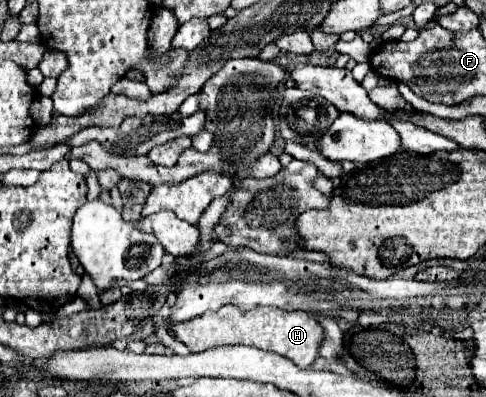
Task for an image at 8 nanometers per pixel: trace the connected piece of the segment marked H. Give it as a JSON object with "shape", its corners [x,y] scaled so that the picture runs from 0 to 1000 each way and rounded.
{"shape":[[[461,768],[449,783],[428,783],[403,804],[358,814],[346,839],[374,859],[391,884],[424,884],[449,869],[514,869],[527,879],[547,879],[560,889],[572,889],[597,909],[605,909],[613,924],[630,929],[654,904],[654,879],[667,859],[667,829],[630,783],[584,783],[572,773],[527,773],[514,783],[498,783],[477,768]]]}

